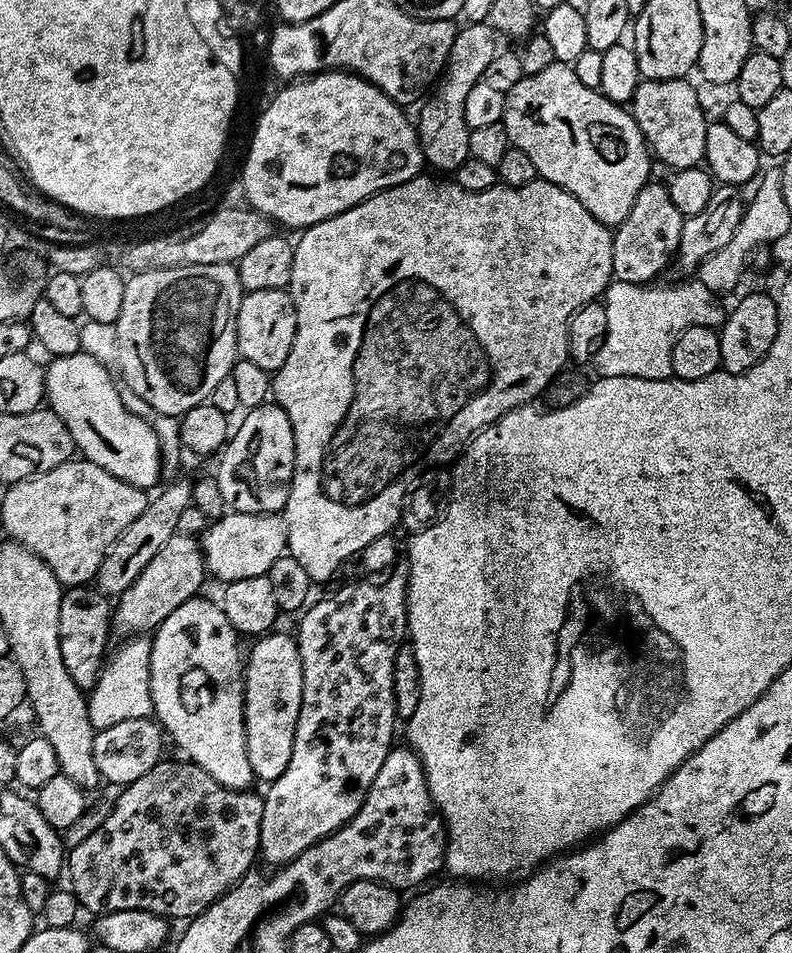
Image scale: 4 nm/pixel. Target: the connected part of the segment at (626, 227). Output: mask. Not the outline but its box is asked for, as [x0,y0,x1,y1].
[612,182,684,284]

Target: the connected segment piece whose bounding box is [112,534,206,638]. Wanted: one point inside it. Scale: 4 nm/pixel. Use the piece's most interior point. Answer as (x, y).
(177, 572)

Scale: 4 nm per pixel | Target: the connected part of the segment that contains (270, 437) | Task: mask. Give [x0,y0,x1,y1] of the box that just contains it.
[214,402,294,514]

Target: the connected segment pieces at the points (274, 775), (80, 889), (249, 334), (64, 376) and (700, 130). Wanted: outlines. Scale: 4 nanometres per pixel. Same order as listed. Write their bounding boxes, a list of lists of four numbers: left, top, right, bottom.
[[242,630,302,782],[66,759,263,922],[236,287,298,374],[44,351,162,490],[630,79,709,169]]

